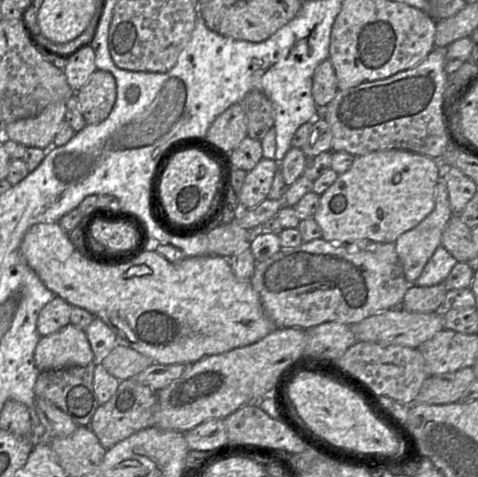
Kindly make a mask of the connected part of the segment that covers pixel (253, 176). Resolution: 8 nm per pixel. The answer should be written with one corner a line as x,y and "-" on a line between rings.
262,158
247,172
238,201
241,209
252,209
267,199
279,162

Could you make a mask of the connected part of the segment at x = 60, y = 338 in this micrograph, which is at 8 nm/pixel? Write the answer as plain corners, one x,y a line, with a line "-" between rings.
69,323
48,336
40,337
34,350
39,371
86,366
95,360
85,330

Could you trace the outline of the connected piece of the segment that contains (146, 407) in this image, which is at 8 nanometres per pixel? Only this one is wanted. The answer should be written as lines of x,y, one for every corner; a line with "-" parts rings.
133,378
120,381
114,395
106,403
98,406
89,427
99,439
101,445
105,449
109,449
132,434
154,426
156,402
157,392
148,386

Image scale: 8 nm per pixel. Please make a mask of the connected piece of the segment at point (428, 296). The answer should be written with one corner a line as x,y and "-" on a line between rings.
445,281
429,287
411,285
404,295
403,309
415,313
440,311
446,292

